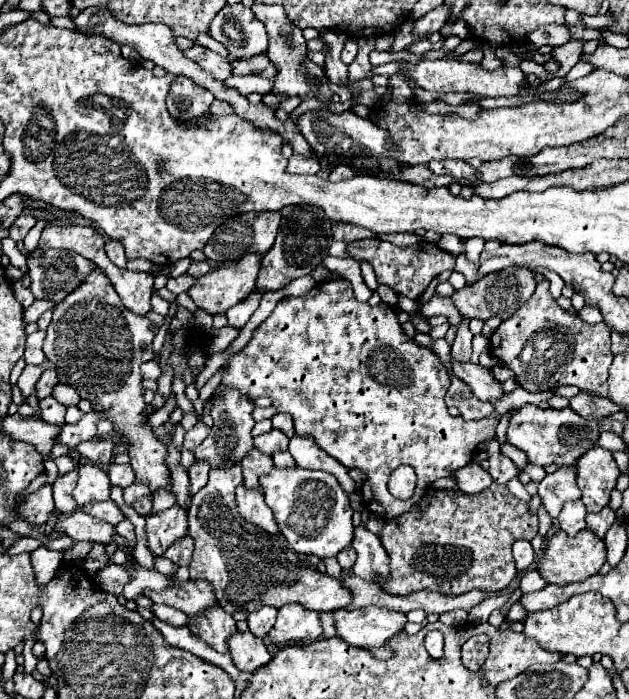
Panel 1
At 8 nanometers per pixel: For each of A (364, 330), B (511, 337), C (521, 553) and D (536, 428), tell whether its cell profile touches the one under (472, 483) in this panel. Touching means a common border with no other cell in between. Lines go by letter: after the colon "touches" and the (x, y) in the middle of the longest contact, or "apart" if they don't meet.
A: touches (460, 467)
B: apart
C: apart
D: apart

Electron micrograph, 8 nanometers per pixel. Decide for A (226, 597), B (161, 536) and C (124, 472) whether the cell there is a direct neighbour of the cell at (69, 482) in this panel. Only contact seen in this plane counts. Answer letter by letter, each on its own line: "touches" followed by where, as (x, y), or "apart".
A: apart
B: apart
C: apart

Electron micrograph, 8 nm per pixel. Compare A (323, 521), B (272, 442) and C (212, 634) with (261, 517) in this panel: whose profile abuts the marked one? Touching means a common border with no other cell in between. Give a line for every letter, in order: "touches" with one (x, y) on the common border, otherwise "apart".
A: touches (271, 509)
B: apart
C: apart

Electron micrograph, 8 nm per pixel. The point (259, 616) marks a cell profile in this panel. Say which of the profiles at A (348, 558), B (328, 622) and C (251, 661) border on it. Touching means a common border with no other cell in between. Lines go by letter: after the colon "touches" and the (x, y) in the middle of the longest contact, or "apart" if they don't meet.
A: apart
B: apart
C: touches (255, 635)

